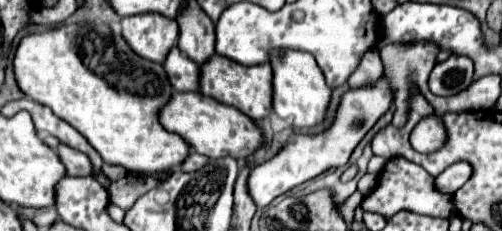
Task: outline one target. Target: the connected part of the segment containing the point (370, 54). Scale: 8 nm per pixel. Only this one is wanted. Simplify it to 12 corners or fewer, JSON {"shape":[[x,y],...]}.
{"shape":[[377,48],[363,54],[349,76],[351,88],[373,84],[383,76]]}

